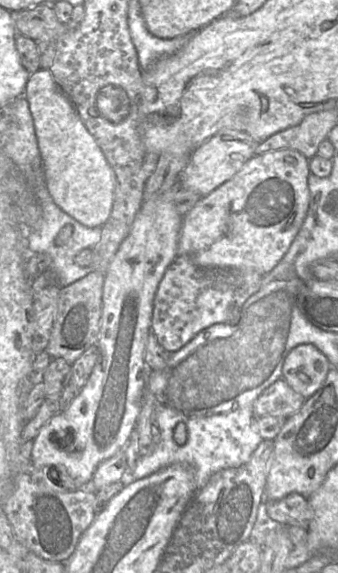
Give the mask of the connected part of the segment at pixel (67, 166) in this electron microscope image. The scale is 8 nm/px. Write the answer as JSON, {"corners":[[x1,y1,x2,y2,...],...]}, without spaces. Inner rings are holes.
{"corners":[[39,69,30,74,24,98,33,118,44,185,52,200,82,225,101,227,110,216,115,189,114,173,102,150,49,69]]}

